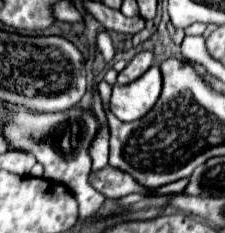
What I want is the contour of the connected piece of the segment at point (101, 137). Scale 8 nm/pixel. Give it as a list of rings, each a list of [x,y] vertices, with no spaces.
[[[100,128],[92,142],[92,170],[108,166],[108,128]]]

